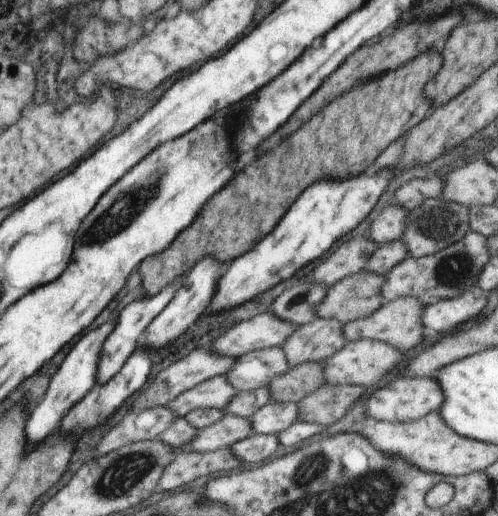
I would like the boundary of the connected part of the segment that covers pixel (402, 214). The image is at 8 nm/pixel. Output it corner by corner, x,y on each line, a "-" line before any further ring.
398,202
388,205
375,220
370,223
370,236
368,238
370,238
372,242
376,241
377,246
401,239
407,227
407,216
408,210
400,206

